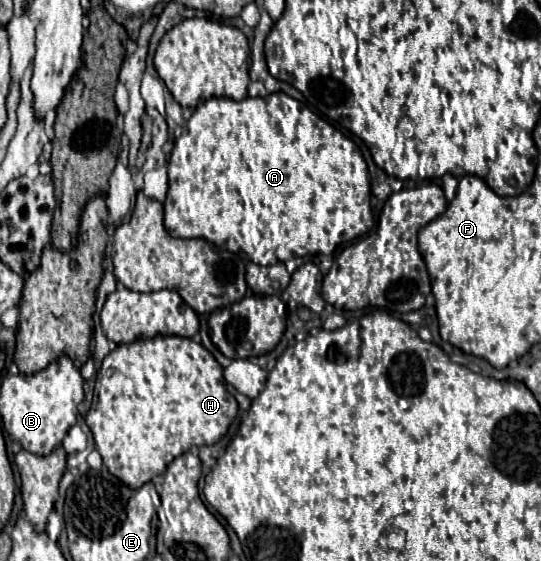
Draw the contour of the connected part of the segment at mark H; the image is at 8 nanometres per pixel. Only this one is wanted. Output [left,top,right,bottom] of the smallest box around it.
[85,335,237,489]

